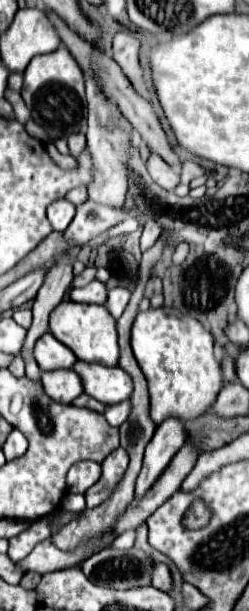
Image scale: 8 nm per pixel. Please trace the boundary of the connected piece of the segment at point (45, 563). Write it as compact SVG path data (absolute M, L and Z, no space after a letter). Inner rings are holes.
M45 539L41 543L35 545L35 549L29 553L27 559L23 559L19 565L25 571L35 571L35 573L51 573L51 571L59 571L65 567L73 567L77 561L93 555L95 549L91 549L91 541L83 543L75 553L63 553L61 549L57 549L51 539Z

